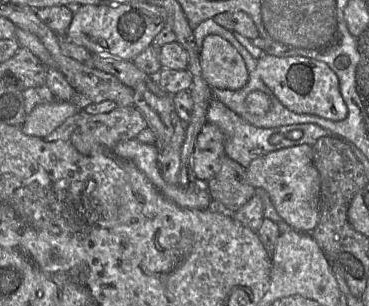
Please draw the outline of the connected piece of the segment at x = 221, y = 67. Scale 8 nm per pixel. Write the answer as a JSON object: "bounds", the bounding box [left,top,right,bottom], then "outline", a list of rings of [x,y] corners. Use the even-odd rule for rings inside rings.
{"bounds":[200,35,249,90],"outline":[[[207,35],[200,48],[202,77],[210,88],[239,90],[249,79],[241,54],[219,35]]]}

